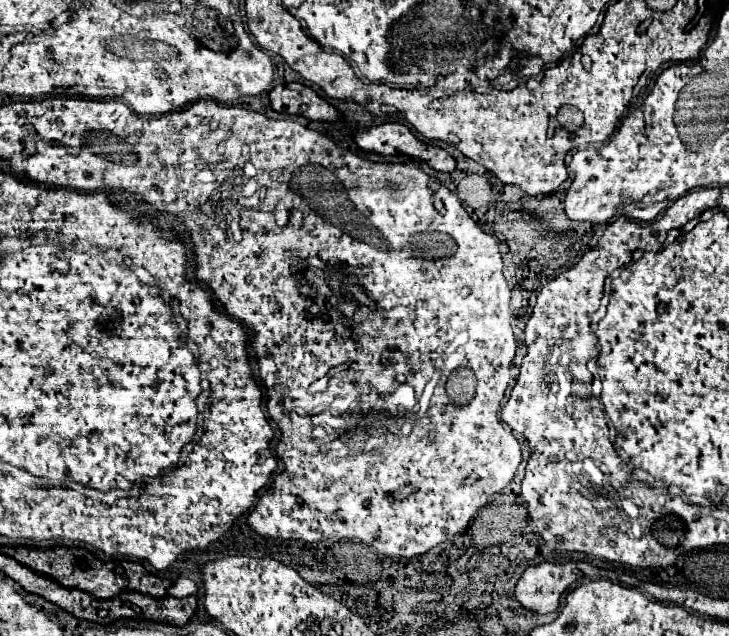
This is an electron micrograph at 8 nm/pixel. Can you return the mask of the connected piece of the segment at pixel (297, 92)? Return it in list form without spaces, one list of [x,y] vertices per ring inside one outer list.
[[[301,83],[277,85],[271,93],[271,107],[275,111],[287,111],[293,115],[303,115],[311,121],[337,121],[341,113],[329,105],[323,97],[319,97],[311,87]]]

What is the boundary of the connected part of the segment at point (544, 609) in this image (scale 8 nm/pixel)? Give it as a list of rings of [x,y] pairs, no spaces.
[[[541,563],[527,567],[517,581],[515,599],[533,613],[551,613],[561,603],[561,595],[581,577],[581,571],[575,563],[553,565]]]

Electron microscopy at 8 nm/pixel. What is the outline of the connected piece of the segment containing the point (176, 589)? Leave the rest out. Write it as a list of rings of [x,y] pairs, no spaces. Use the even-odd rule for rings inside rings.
[[[181,577],[181,579],[177,579],[177,581],[167,589],[167,593],[173,595],[173,597],[189,597],[189,595],[197,593],[197,585],[195,585],[191,579]]]

